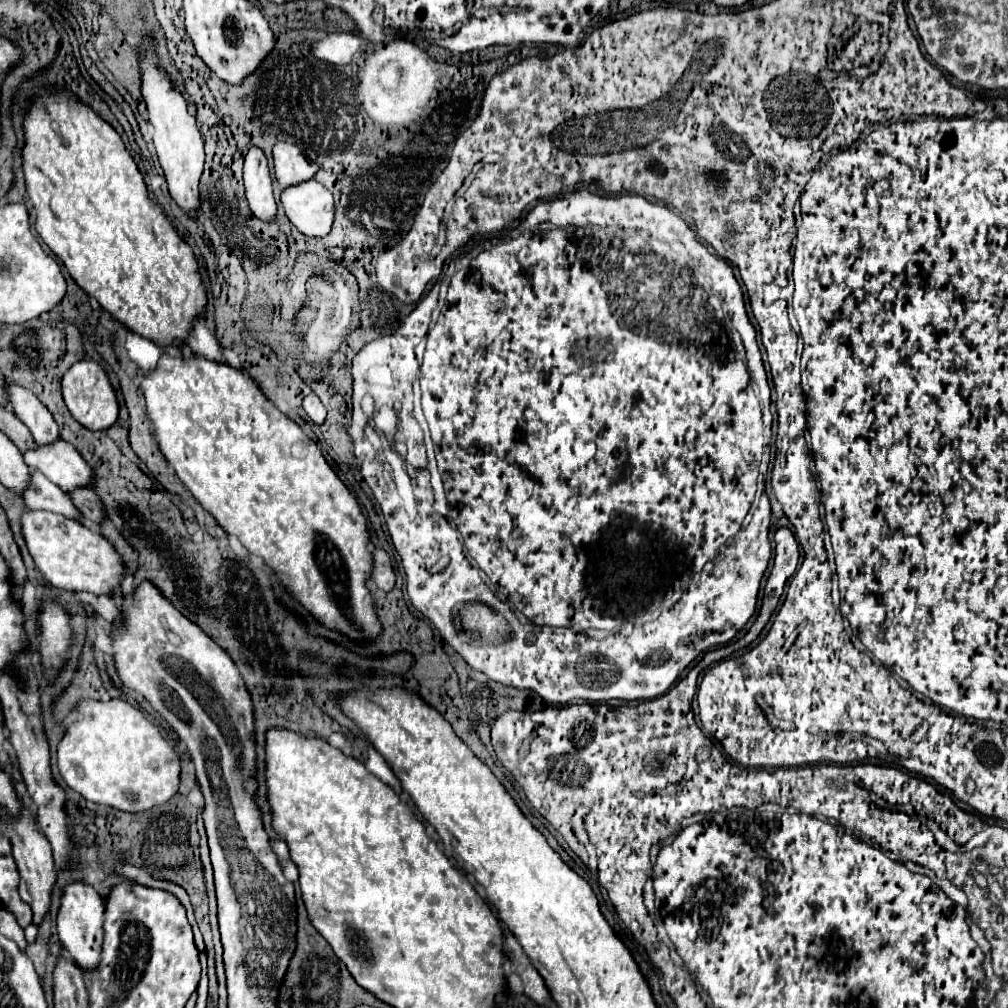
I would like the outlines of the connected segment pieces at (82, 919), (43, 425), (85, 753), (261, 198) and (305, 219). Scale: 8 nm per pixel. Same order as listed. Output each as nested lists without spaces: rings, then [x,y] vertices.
[[[77,882],[77,884],[71,884],[65,888],[65,894],[61,898],[61,910],[57,916],[57,932],[63,942],[63,948],[71,954],[73,962],[85,972],[95,970],[101,960],[103,912],[105,912],[103,900],[91,886]]]
[[[9,384],[9,394],[11,394],[13,414],[17,414],[17,418],[29,428],[39,446],[47,446],[59,440],[57,422],[35,394],[15,384]]]
[[[121,698],[109,702],[81,700],[77,708],[85,712],[85,718],[67,726],[67,732],[59,742],[57,750],[61,776],[71,790],[79,792],[89,802],[113,806],[117,810],[133,814],[161,806],[177,794],[179,772],[181,772],[179,754],[175,752],[175,746],[161,736],[157,726],[153,726],[137,708],[133,708],[129,702]]]
[[[251,148],[247,152],[243,180],[245,180],[245,198],[249,202],[249,210],[253,212],[253,216],[263,222],[273,222],[277,214],[277,202],[273,198],[271,176],[263,150]]]
[[[315,180],[283,190],[281,202],[291,224],[305,236],[323,238],[331,232],[335,208],[331,192]]]

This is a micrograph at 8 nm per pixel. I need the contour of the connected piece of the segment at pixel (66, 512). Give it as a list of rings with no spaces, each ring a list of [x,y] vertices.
[[[33,472],[31,488],[21,496],[29,510],[47,510],[53,514],[61,514],[65,518],[81,518],[81,512],[75,508],[69,494],[59,490],[51,480],[47,480],[43,474]]]

